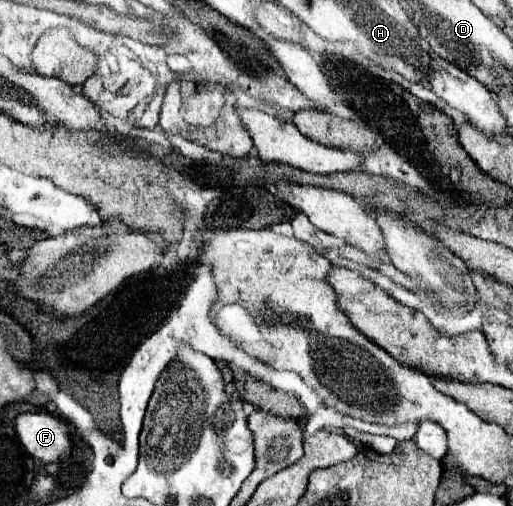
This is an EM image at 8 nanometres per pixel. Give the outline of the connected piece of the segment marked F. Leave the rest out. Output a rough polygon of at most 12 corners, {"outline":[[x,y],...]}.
{"outline":[[24,412],[16,434],[42,462],[72,450],[68,424],[50,412]]}

